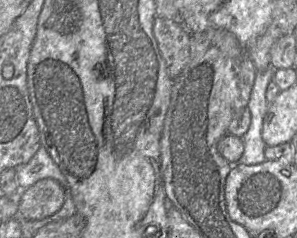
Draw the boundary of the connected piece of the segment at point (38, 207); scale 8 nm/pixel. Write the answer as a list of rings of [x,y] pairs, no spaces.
[[[45,178],[23,189],[18,195],[17,202],[21,219],[42,220],[61,208],[64,191],[57,181]]]

